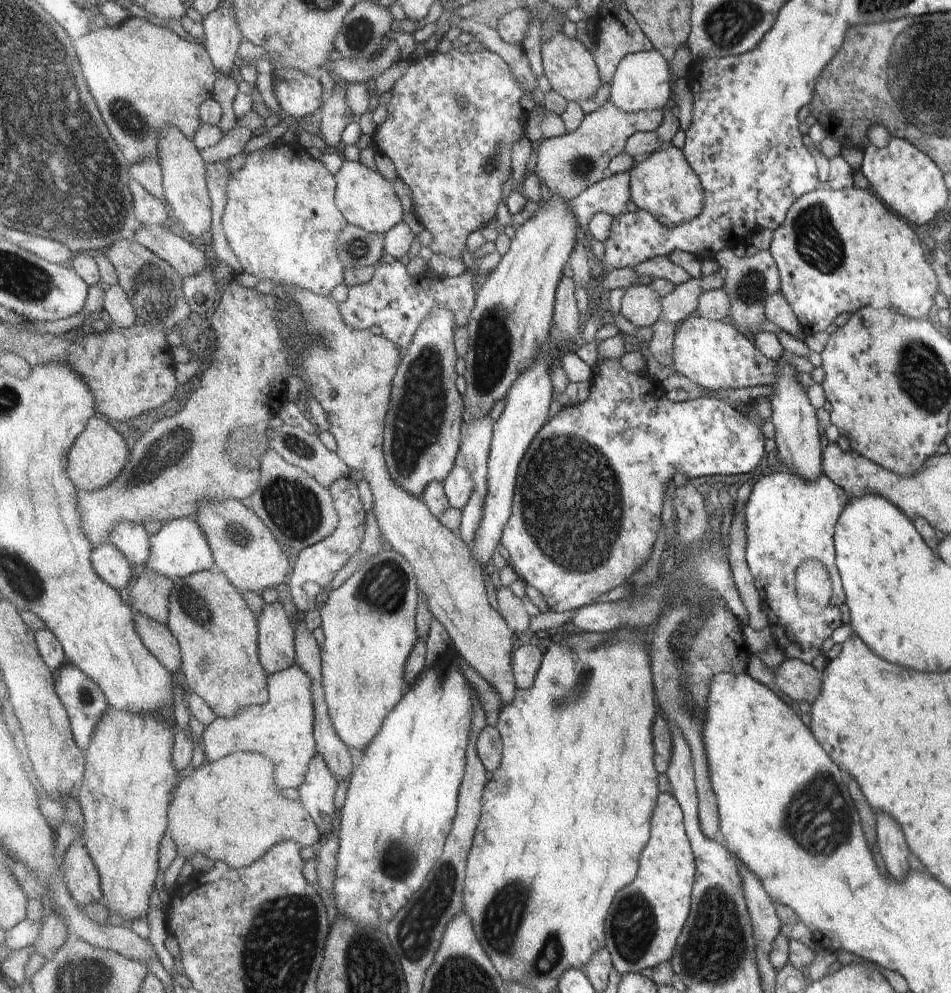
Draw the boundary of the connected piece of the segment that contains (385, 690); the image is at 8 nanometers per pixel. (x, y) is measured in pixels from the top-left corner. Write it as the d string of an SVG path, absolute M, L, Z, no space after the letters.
M395 549L390 551L381 551L374 556L369 557L361 566L353 573L353 575L347 579L336 590L332 590L323 607L320 609L322 614L322 631L324 633L324 643L321 649L322 656L322 676L323 676L323 688L325 690L325 698L329 708L329 714L333 724L335 724L335 730L339 734L339 738L349 746L353 751L363 751L368 747L372 740L376 738L377 734L384 726L385 719L389 714L395 710L395 707L403 700L403 696L408 691L407 680L405 680L405 668L407 667L407 660L417 644L419 639L419 633L417 632L417 612L419 604L420 594L418 593L417 575L414 571L413 565Z

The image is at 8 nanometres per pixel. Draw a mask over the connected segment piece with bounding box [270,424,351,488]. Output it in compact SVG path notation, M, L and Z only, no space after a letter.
M284 424L283 426L272 430L270 434L270 447L275 449L287 462L298 466L308 472L319 481L319 484L330 488L333 482L337 482L339 478L349 476L351 469L336 451L331 451L319 438L318 433L309 434L303 428Z

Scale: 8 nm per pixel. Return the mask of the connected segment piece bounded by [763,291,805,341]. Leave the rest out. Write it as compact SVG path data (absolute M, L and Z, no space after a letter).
M777 291L765 298L765 306L763 306L763 316L765 320L771 322L781 331L793 336L797 340L803 340L805 333L795 318L795 314L789 304L785 302L785 298Z

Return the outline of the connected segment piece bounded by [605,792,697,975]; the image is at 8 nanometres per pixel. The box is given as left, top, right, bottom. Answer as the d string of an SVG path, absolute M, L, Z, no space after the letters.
M673 792L661 793L653 811L652 835L647 847L640 856L640 870L635 882L617 894L613 908L606 920L606 946L611 952L614 968L621 975L643 972L645 968L655 968L658 964L669 962L675 954L679 936L689 920L692 910L693 885L696 882L696 856L692 849L684 822L684 809Z

